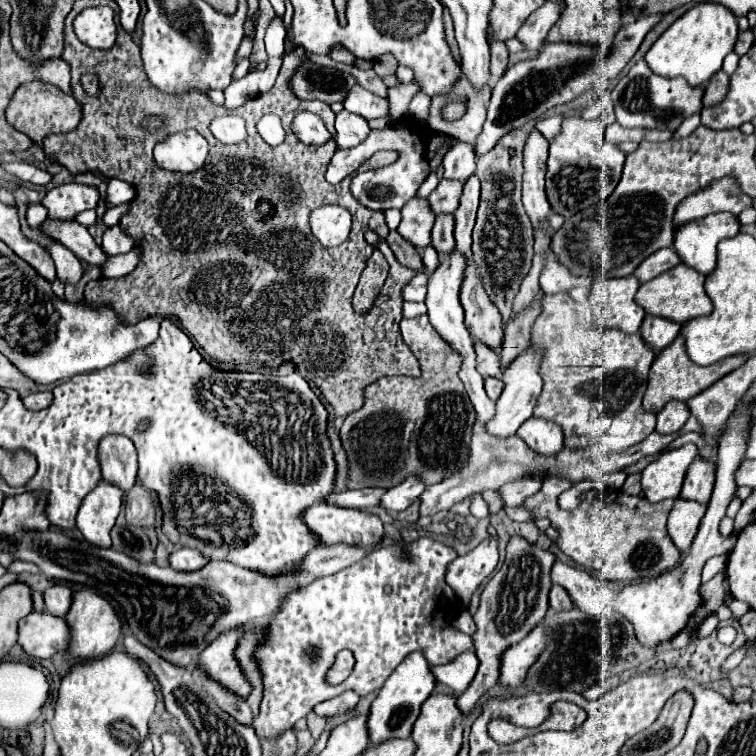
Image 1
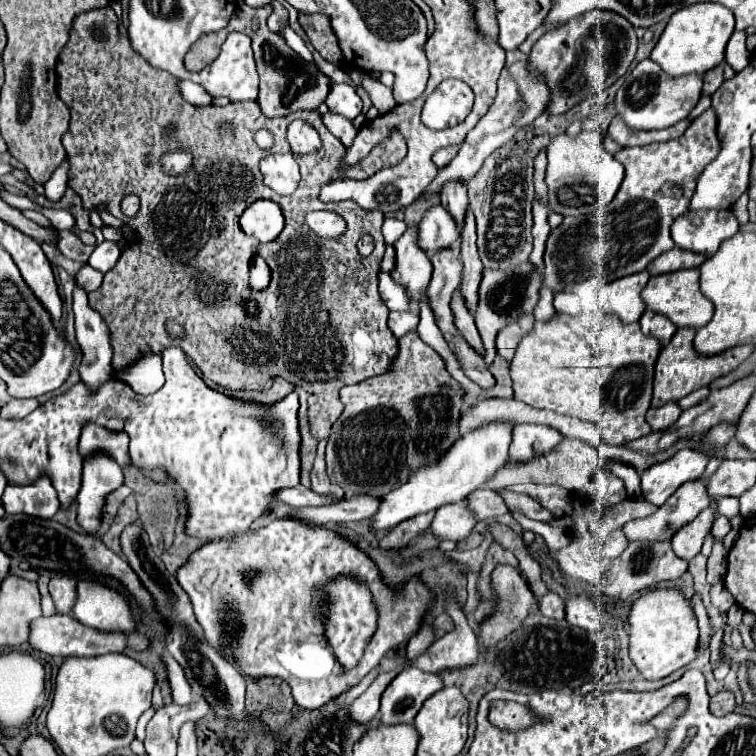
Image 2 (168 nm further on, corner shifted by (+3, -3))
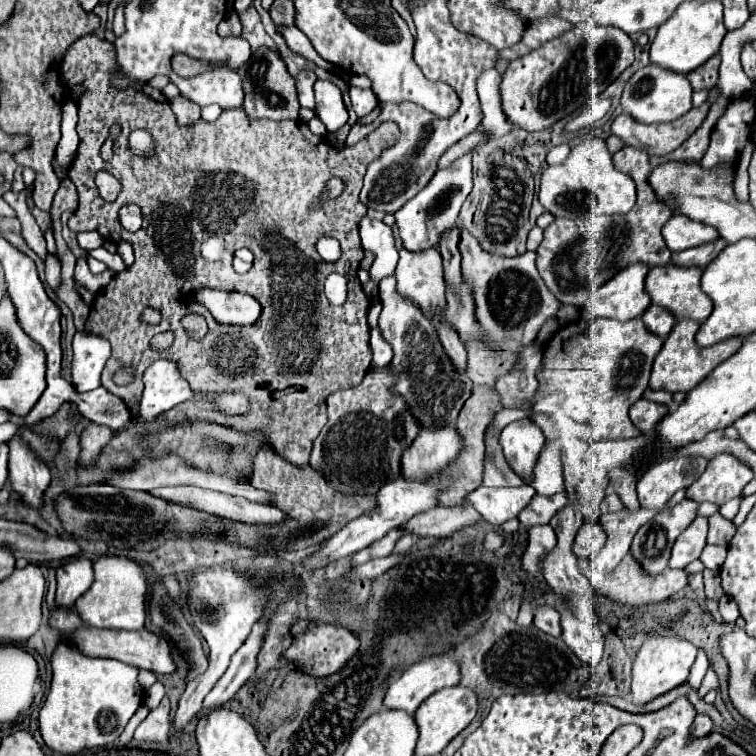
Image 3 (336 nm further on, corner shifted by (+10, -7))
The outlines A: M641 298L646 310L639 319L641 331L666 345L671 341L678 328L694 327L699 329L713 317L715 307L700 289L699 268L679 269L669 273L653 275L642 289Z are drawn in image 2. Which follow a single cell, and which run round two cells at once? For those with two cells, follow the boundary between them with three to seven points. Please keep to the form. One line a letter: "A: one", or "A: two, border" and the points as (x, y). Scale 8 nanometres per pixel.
A: two, border (646, 309), (649, 308), (664, 314), (677, 328)

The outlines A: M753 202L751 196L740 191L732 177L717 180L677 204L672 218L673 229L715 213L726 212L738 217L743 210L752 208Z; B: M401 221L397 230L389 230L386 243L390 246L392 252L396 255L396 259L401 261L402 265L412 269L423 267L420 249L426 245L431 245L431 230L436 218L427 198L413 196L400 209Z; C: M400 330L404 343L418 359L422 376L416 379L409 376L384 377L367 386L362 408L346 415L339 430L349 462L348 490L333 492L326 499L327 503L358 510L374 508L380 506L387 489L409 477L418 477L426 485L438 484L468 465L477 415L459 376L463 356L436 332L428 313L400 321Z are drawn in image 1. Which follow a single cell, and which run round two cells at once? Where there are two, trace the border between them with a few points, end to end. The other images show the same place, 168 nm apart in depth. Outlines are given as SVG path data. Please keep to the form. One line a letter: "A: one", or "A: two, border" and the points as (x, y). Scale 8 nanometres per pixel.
A: one
B: two, border (396, 230), (408, 240), (419, 250)
C: two, border (387, 488), (367, 486), (348, 489)

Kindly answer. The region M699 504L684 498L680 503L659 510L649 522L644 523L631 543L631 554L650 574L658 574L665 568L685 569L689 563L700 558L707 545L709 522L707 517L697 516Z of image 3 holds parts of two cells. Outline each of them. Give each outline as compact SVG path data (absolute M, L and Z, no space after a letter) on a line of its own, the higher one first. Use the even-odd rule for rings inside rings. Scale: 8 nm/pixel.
M684 498L680 503L659 510L649 522L644 523L634 536L631 543L631 554L650 574L658 574L665 570L669 563L674 542L690 526L697 517L699 504L694 499Z
M697 516L674 542L667 566L674 569L685 569L689 563L700 558L702 550L707 545L708 530L708 518Z

